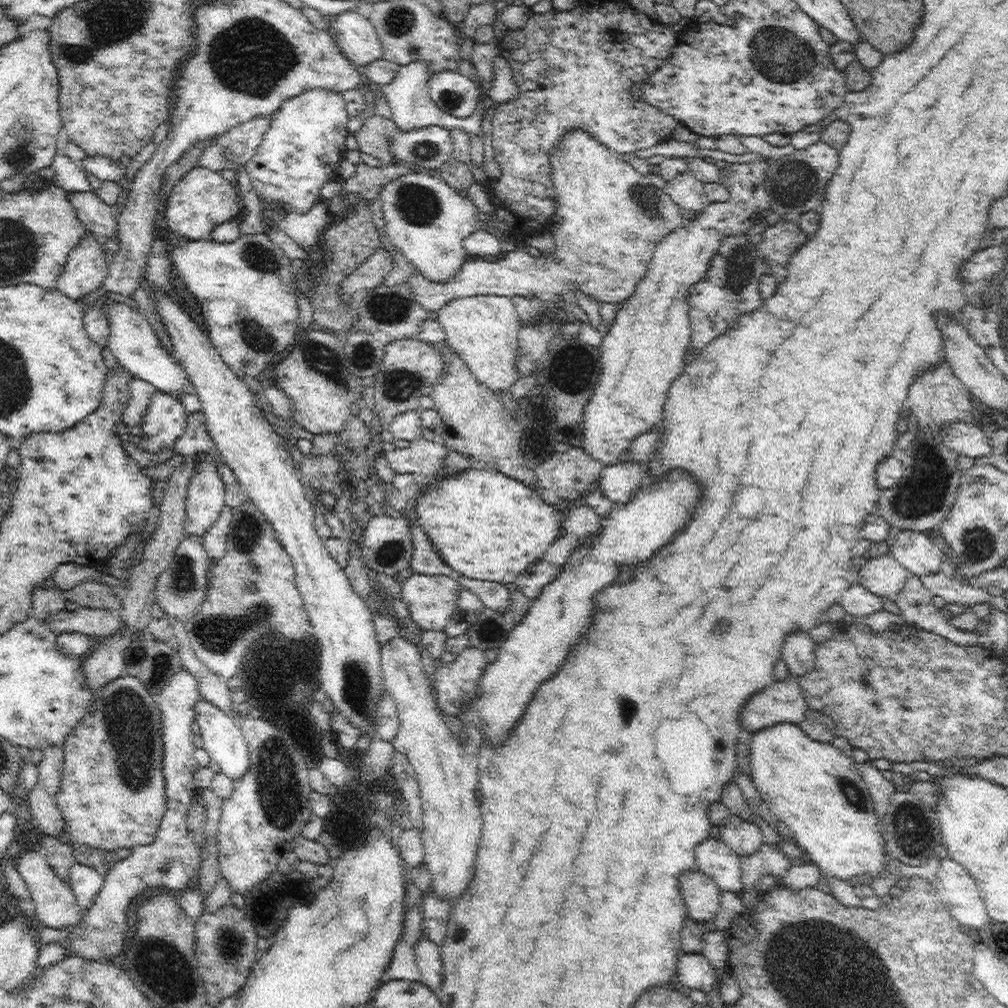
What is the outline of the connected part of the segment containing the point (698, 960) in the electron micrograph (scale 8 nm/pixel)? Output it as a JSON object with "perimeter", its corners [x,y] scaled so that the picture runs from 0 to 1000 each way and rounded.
{"perimeter":[[[677,948],[675,950],[675,958],[672,973],[676,973],[679,978],[683,978],[686,982],[694,982],[707,988],[709,983],[706,982],[708,974],[710,974],[710,961],[695,948]]]}

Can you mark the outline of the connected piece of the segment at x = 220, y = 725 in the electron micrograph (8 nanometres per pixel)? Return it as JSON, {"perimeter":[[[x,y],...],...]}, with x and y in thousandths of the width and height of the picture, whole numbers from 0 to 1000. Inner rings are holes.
{"perimeter":[[[202,692],[194,695],[190,705],[193,710],[193,724],[199,730],[202,737],[201,743],[206,746],[209,754],[218,759],[221,767],[229,773],[240,770],[247,761],[247,742],[236,710]]]}

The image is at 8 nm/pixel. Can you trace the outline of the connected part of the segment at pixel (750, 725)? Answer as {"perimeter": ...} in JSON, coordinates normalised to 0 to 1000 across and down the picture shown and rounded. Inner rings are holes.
{"perimeter":[[[785,669],[782,670],[782,674],[766,677],[755,688],[749,688],[746,691],[744,698],[740,699],[740,704],[738,704],[736,709],[738,722],[734,729],[732,745],[733,766],[740,773],[744,773],[746,779],[748,779],[745,761],[747,730],[771,718],[782,717],[793,720],[800,712],[803,704],[803,698],[798,690],[796,681],[793,675],[785,671]]]}

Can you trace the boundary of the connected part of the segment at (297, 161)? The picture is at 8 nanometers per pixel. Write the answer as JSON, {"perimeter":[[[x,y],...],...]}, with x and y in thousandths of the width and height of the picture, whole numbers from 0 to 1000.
{"perimeter":[[[313,85],[285,99],[275,110],[270,127],[261,137],[260,145],[242,166],[256,193],[259,192],[260,202],[302,211],[312,204],[317,198],[317,188],[325,181],[336,178],[335,165],[345,150],[342,139],[347,133],[343,126],[346,118],[342,95],[331,87]]]}

